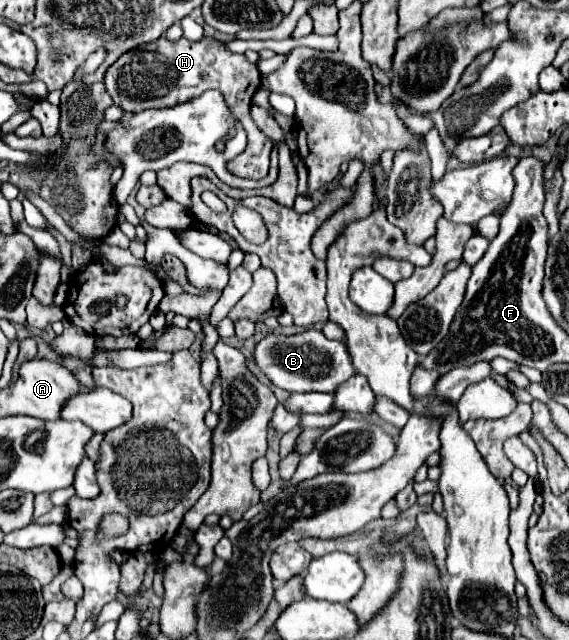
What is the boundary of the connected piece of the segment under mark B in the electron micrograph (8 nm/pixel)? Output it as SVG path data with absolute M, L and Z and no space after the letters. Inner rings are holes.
M308 328L298 334L268 334L254 348L254 360L260 372L286 392L334 392L354 374L352 360L344 344L328 340L320 330Z

